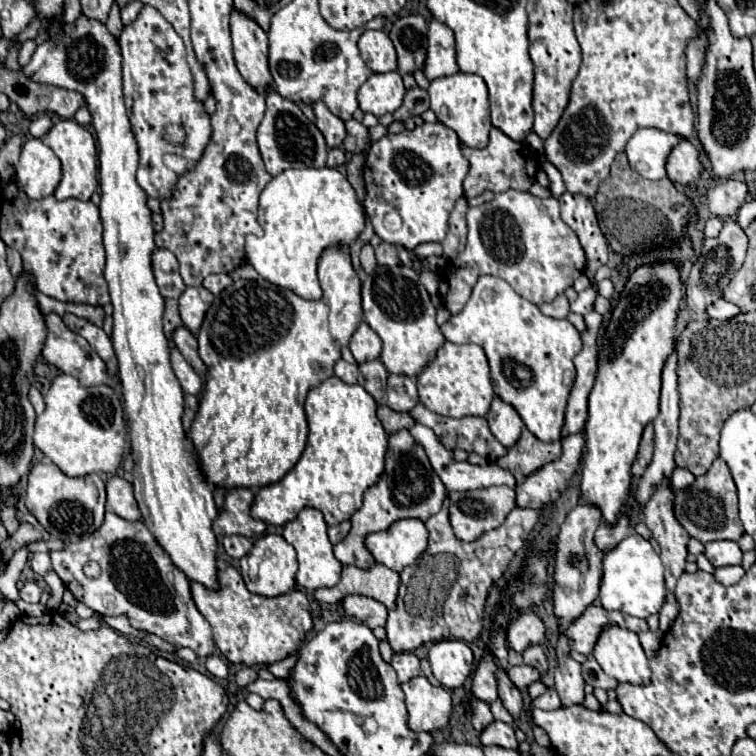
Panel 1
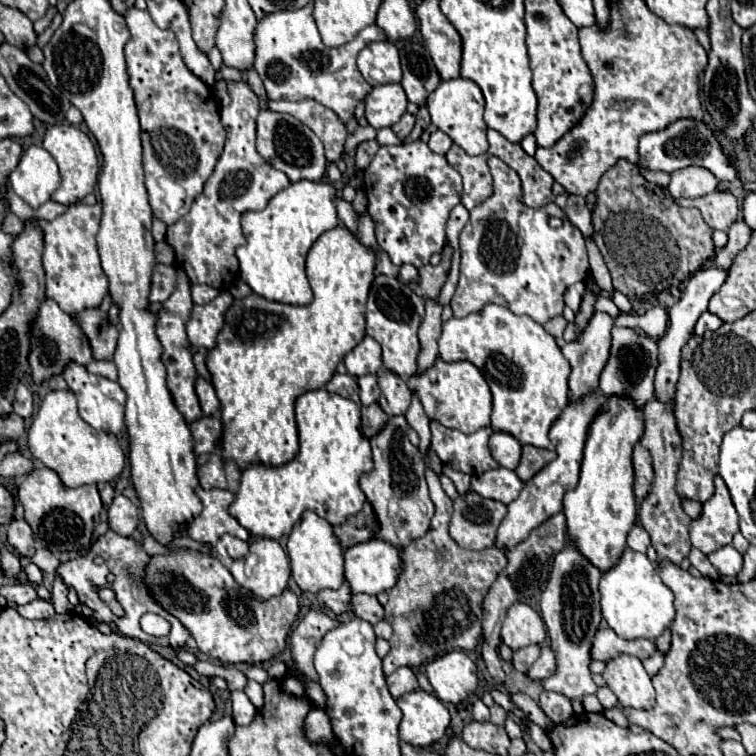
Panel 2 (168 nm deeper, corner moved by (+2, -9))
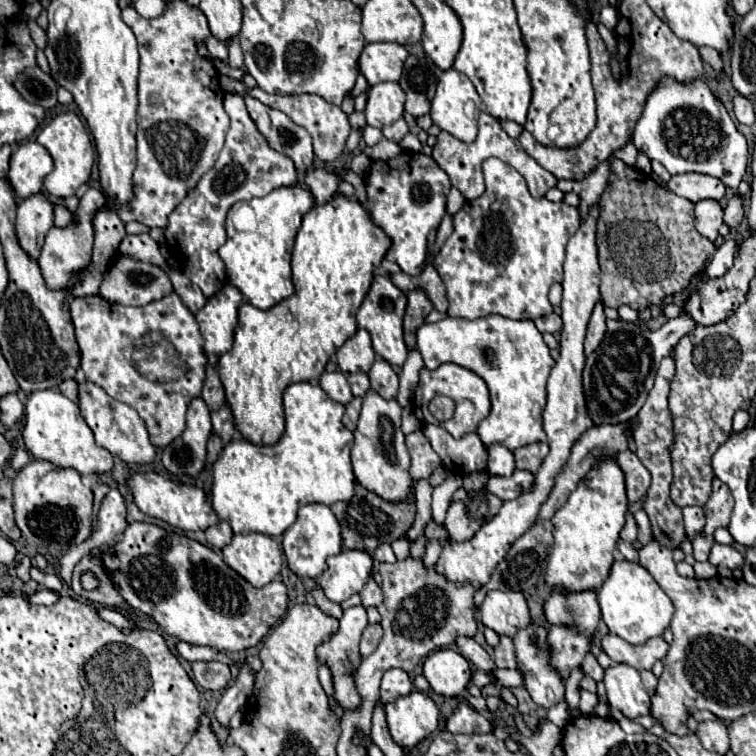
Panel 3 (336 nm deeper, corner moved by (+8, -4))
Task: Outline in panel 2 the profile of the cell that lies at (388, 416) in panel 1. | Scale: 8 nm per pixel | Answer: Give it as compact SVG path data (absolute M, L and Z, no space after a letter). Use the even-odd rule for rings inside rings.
M369 404L361 408L361 432L367 438L373 438L387 422L387 414L377 404Z

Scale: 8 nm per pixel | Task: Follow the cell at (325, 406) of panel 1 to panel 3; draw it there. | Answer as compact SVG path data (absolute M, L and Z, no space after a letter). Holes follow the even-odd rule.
M313 383L289 385L283 393L283 405L285 405L285 433L277 445L259 447L245 439L239 439L223 447L221 457L213 465L211 505L223 521L229 521L235 533L263 533L279 537L295 521L299 507L309 503L333 505L337 501L349 501L355 493L355 475L349 461L349 451L353 447L353 433L341 423L345 405L327 397L323 389Z

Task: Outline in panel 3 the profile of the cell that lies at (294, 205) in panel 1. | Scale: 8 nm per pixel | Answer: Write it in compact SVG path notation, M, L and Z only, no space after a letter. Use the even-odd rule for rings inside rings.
M291 185L273 189L269 195L259 199L255 197L245 203L255 211L259 225L253 233L239 233L231 223L231 215L235 211L233 207L227 217L227 241L219 249L219 255L225 261L229 281L245 295L245 299L259 309L269 309L295 293L291 277L291 253L295 245L295 235L301 227L303 215L307 215L317 201L309 189Z

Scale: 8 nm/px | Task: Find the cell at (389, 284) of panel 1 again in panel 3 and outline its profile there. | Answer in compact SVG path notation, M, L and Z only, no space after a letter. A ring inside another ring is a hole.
M377 273L373 277L367 297L363 299L363 303L357 311L357 323L359 323L359 327L365 327L371 333L375 353L393 367L403 367L407 361L407 347L405 347L405 339L403 339L405 307L407 307L407 295L399 287L395 287L391 283L391 279Z

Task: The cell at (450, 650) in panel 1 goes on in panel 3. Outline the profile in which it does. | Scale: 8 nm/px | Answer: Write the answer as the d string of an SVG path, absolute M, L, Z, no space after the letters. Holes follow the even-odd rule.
M439 649L423 661L423 675L435 693L443 697L457 697L465 691L471 679L471 667L461 653L453 649Z

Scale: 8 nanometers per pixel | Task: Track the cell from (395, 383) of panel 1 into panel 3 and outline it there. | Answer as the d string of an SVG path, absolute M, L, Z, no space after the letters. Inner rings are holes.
M377 359L369 371L369 379L371 379L371 389L377 395L381 395L383 399L395 399L397 397L399 377L387 361Z

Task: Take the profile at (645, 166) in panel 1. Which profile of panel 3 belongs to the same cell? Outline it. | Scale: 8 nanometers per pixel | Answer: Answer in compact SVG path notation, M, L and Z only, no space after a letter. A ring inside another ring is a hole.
M663 77L659 81L655 93L651 93L651 97L647 99L647 105L643 109L643 117L635 125L633 145L637 147L637 151L645 153L649 159L657 159L671 175L689 173L689 171L707 173L707 175L721 179L729 189L733 189L735 195L739 193L737 187L739 187L739 183L745 175L745 169L747 169L747 141L745 141L745 137L735 129L735 123L731 121L723 103L709 91L707 83L703 83L701 79L693 81L691 85L679 85L677 81Z

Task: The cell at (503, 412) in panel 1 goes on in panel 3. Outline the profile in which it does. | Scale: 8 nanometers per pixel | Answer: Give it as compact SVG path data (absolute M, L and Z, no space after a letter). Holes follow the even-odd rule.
M501 443L489 445L489 467L487 467L487 471L495 473L495 475L511 475L515 471L513 453Z

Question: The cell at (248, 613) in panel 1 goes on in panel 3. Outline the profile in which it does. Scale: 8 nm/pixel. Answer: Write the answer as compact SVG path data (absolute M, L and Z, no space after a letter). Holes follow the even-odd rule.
M129 523L123 533L123 541L103 555L103 563L107 565L117 589L133 609L153 617L163 631L191 645L207 645L227 653L255 647L287 611L287 587L279 579L255 589L211 547L151 523Z

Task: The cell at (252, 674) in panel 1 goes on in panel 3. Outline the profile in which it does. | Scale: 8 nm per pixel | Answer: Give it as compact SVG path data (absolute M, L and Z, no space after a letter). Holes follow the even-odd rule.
M219 661L193 663L193 675L203 689L211 689L211 691L223 691L231 683L229 665Z

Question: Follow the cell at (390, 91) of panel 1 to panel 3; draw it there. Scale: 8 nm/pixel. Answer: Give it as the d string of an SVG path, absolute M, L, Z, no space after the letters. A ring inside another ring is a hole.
M385 81L373 85L369 89L367 107L365 107L367 123L379 129L395 123L403 113L403 103L405 103L405 93L397 83Z

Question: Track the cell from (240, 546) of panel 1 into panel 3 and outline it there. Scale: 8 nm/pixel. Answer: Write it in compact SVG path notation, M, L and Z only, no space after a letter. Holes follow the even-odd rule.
M221 521L219 525L209 527L209 529L205 531L205 535L207 535L207 543L209 543L209 545L213 545L213 547L217 547L217 549L223 549L225 545L231 543L231 539L233 539L233 529L231 529L231 525L229 525L227 521Z

